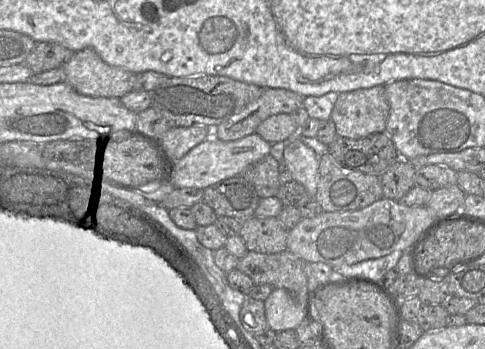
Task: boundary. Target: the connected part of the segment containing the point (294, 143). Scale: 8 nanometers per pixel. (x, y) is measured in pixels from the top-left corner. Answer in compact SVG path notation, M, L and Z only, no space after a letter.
M299 128L288 138L283 160L293 180L303 185L314 199L317 192L317 174L320 157L315 151L299 140Z

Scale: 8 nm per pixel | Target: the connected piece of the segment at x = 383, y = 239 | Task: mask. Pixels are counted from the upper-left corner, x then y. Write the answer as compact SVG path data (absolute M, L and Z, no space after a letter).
M383 197L360 210L322 212L313 218L301 219L288 232L287 251L306 262L323 262L331 267L339 267L342 264L355 264L386 256L396 250L409 250L415 239L430 228L435 218L435 213L425 205L406 206L399 201Z

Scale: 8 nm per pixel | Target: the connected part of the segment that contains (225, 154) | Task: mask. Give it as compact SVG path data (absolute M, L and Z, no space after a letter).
M256 132L232 141L223 141L216 137L207 138L172 164L165 186L172 184L175 188L205 189L231 177L242 175L251 164L270 155L271 147L272 144Z

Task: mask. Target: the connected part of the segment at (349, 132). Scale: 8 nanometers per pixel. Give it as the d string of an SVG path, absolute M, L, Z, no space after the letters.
M377 85L339 93L330 119L337 135L360 139L385 132L388 115L385 86Z

